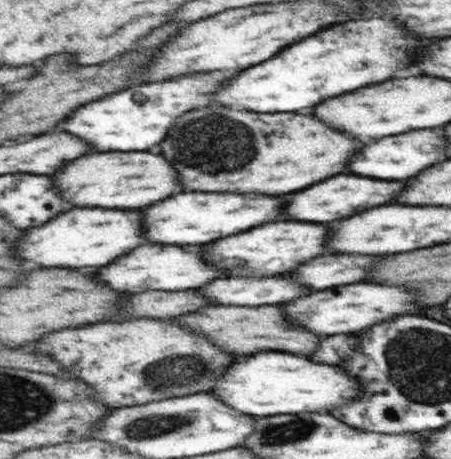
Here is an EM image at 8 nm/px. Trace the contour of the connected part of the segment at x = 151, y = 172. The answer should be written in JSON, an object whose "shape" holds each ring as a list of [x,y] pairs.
{"shape":[[[146,151],[84,155],[82,159],[66,162],[52,177],[58,177],[58,185],[62,185],[62,197],[66,197],[76,207],[138,209],[180,193],[180,181],[170,163],[162,155]]]}

